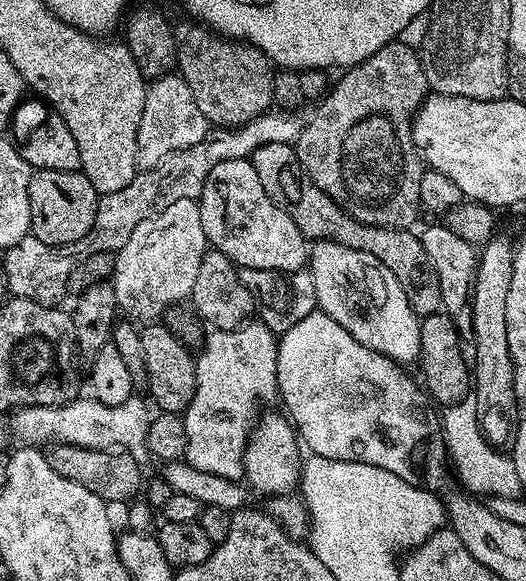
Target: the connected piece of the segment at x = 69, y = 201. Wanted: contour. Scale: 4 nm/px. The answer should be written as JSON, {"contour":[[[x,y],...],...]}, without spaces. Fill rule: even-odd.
{"contour":[[[35,170],[28,185],[28,205],[32,205],[32,234],[50,247],[65,248],[87,238],[98,220],[100,196],[92,181],[81,170]]]}

